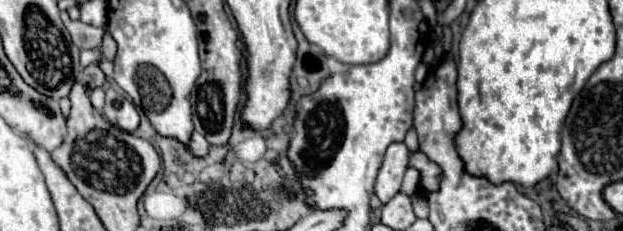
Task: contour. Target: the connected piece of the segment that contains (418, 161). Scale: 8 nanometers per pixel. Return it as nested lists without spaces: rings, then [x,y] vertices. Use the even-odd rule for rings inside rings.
[[[416,151],[412,157],[410,157],[410,165],[414,165],[420,175],[422,175],[422,181],[420,181],[420,189],[424,187],[424,191],[434,191],[438,187],[438,179],[440,179],[440,169],[420,151]]]

